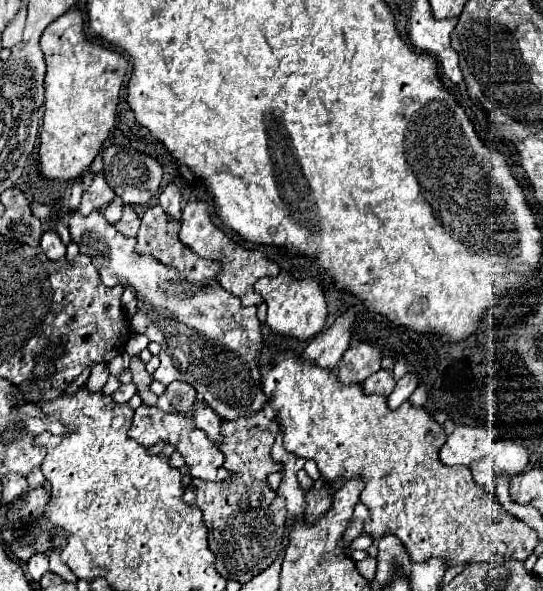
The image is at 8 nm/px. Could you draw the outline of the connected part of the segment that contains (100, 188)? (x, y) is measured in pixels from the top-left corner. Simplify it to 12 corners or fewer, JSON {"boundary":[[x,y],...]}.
{"boundary":[[102,174],[82,194],[78,212],[88,216],[104,212],[114,198],[114,190]]}

